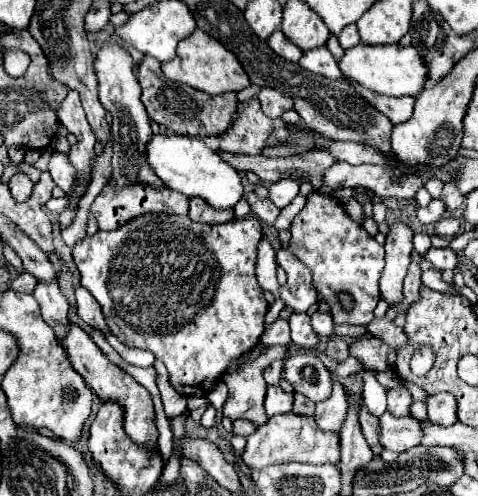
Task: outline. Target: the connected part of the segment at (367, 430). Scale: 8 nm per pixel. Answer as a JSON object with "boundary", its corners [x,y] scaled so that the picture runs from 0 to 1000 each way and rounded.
{"boundary":[[[753,815],[753,831],[749,831],[749,847],[753,847],[753,863],[757,863],[757,875],[766,883],[766,891],[774,895],[778,911],[782,915],[795,915],[799,903],[791,899],[791,843],[778,839],[762,815]]]}

